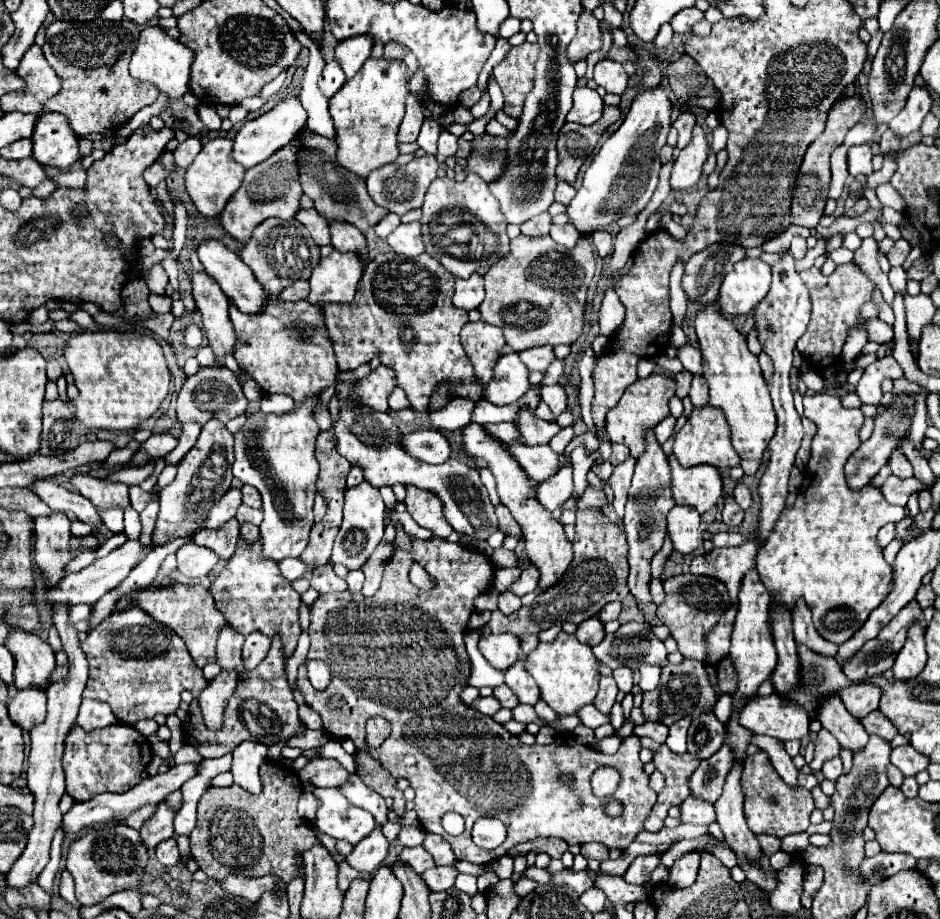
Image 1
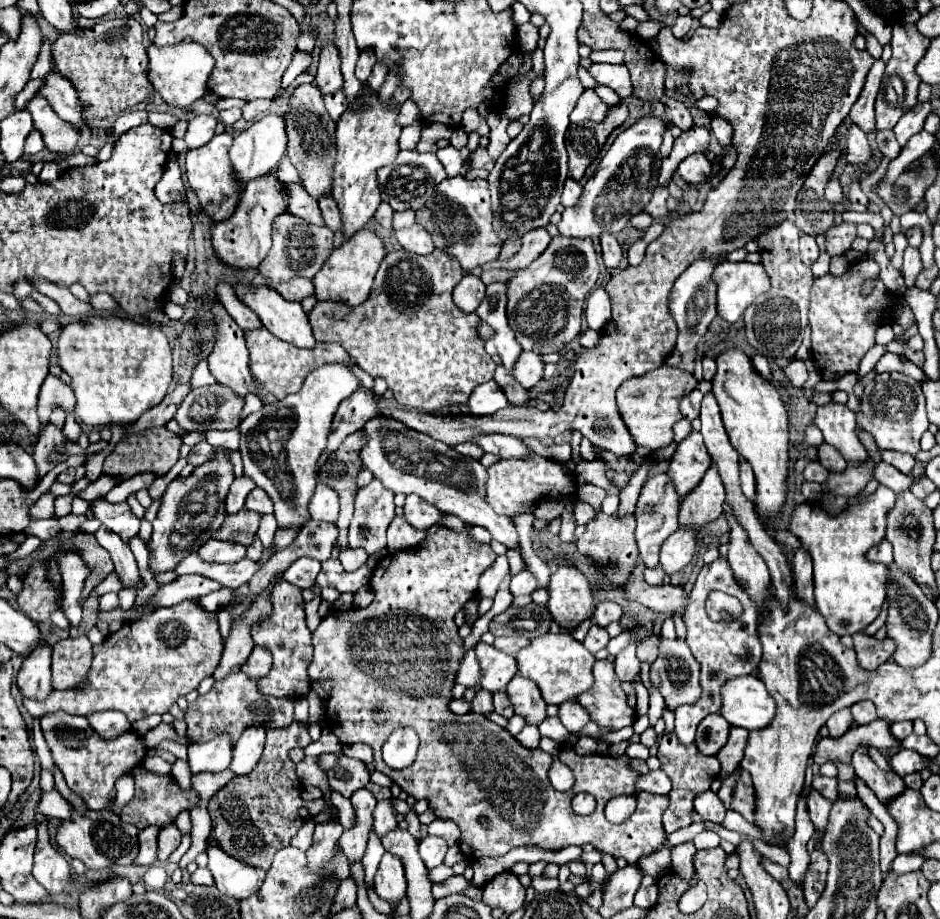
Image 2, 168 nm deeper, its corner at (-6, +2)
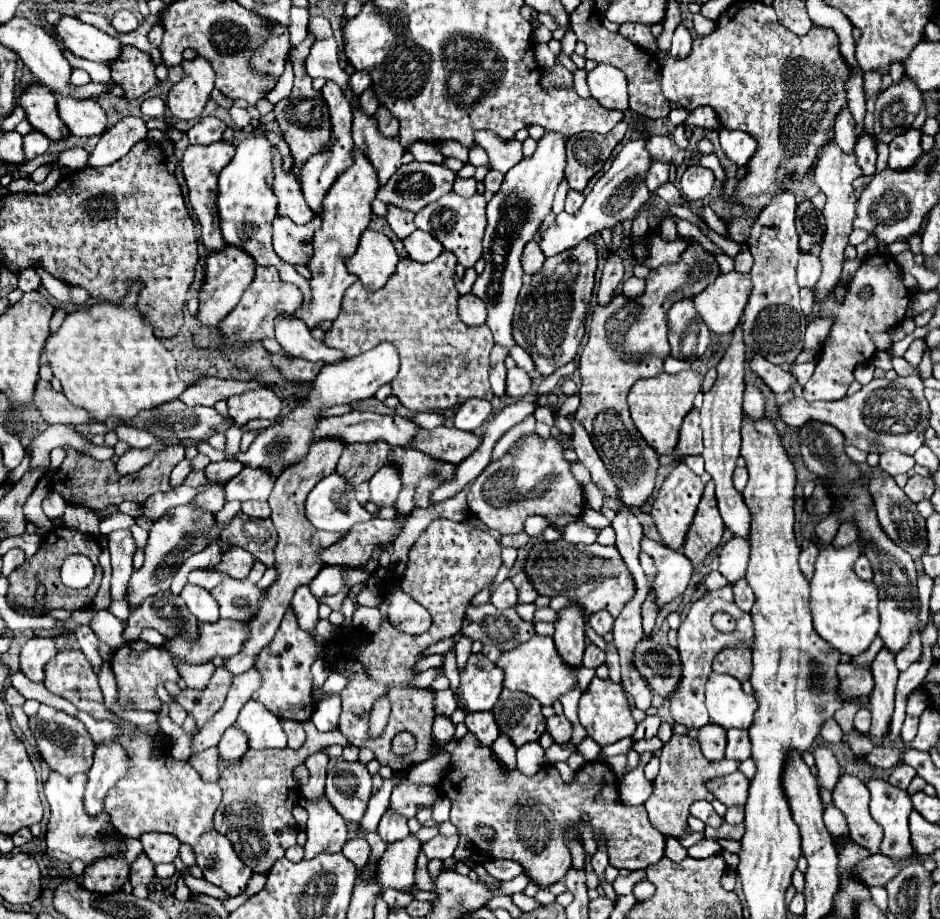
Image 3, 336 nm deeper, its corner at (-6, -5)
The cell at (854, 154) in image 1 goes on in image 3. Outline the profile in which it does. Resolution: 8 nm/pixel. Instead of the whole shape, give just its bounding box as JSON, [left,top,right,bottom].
[835,109,855,151]

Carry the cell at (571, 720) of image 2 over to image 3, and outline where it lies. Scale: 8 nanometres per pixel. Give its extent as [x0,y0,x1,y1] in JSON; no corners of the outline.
[545,715,571,745]

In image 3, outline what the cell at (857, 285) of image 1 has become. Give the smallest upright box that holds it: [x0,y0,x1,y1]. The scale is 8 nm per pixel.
[803,255,909,401]

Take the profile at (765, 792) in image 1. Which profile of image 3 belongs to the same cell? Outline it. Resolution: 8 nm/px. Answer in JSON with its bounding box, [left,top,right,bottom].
[707,771,749,807]

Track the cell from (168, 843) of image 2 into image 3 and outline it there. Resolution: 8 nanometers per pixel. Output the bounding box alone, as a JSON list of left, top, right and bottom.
[141,833,179,863]

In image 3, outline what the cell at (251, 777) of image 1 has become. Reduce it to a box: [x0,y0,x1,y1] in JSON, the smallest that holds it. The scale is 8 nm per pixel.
[237,701,287,749]

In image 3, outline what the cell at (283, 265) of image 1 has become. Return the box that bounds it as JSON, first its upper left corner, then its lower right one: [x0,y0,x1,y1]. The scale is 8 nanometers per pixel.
[273,215,321,265]

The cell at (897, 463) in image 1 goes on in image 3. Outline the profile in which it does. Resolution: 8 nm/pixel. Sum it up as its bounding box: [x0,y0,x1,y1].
[879,449,915,477]

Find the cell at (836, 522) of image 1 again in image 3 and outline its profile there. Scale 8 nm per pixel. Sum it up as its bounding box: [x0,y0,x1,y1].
[809,541,879,657]

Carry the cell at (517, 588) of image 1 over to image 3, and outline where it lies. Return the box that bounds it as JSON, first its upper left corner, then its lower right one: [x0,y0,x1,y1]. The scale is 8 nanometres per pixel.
[491,579,515,609]

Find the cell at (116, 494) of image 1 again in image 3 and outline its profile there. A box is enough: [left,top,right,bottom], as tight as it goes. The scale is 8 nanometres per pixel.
[109,531,135,601]

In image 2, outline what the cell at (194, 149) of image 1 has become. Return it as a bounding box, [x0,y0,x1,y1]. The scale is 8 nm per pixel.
[185,116,217,148]

